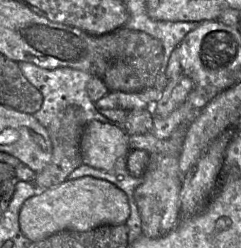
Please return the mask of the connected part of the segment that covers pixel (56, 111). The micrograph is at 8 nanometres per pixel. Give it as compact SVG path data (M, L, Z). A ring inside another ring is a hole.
M17 62L17 64L25 78L41 93L43 97L41 108L33 114L42 126L48 128L55 123L60 127L60 122L63 120L63 113L69 106L78 106L87 117L91 117L90 108L95 107L95 105L87 95L86 85L93 75L73 68L56 68L48 70L29 62Z

